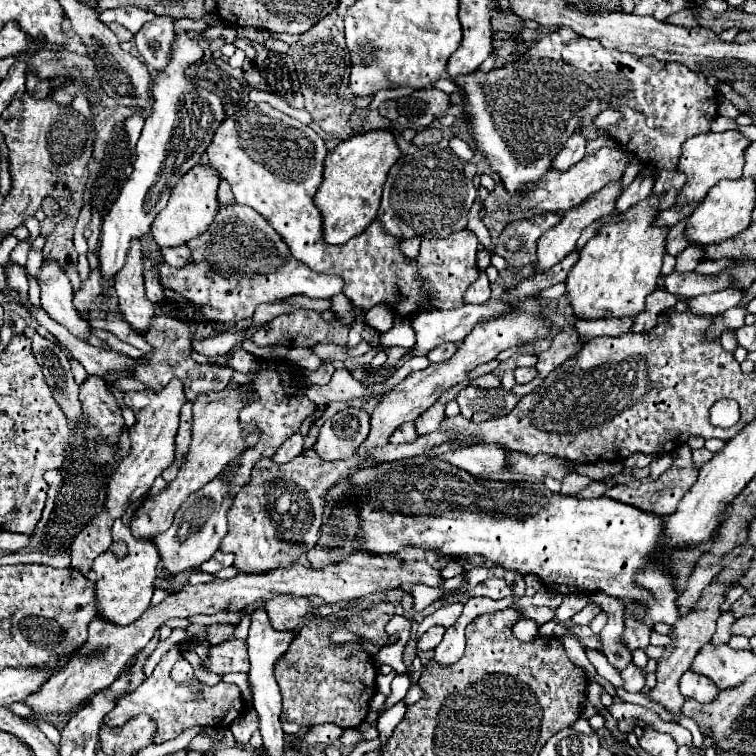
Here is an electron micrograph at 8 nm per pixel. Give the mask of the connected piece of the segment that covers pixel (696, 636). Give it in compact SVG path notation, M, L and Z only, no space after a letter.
M747 549L747 551L743 551L739 557L735 557L735 559L717 575L717 579L713 579L713 583L707 585L705 591L701 591L701 597L699 597L699 601L693 605L693 609L691 609L685 617L677 619L677 623L671 625L671 631L669 631L671 643L665 647L661 659L657 661L657 671L655 671L655 675L657 675L657 685L647 693L647 697L653 699L655 703L663 705L663 707L673 715L673 723L679 723L681 707L683 707L683 701L685 701L683 695L679 693L679 679L681 679L681 675L691 667L691 663L693 663L697 651L699 651L705 643L711 641L711 637L713 637L713 633L715 633L715 623L717 623L717 619L719 619L719 615L721 615L721 603L725 601L727 591L729 591L729 589L741 579L741 575L747 571L751 557L753 557L753 549Z

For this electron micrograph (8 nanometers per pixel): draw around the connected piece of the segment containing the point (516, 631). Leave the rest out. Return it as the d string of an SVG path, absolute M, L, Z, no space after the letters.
M519 619L515 625L513 625L513 635L519 639L519 641L533 641L539 631L537 631L537 625L531 621L531 619Z

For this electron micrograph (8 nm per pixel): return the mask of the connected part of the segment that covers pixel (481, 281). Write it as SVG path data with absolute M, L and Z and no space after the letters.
M481 271L479 279L465 291L465 303L475 305L485 303L485 299L489 299L489 297L491 297L489 281L487 281L487 275Z

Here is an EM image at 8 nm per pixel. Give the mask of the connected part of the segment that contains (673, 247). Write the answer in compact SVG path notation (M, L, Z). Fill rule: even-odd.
M679 221L675 227L671 227L669 235L667 235L667 253L669 255L679 255L687 245L689 239L685 237L685 221Z

